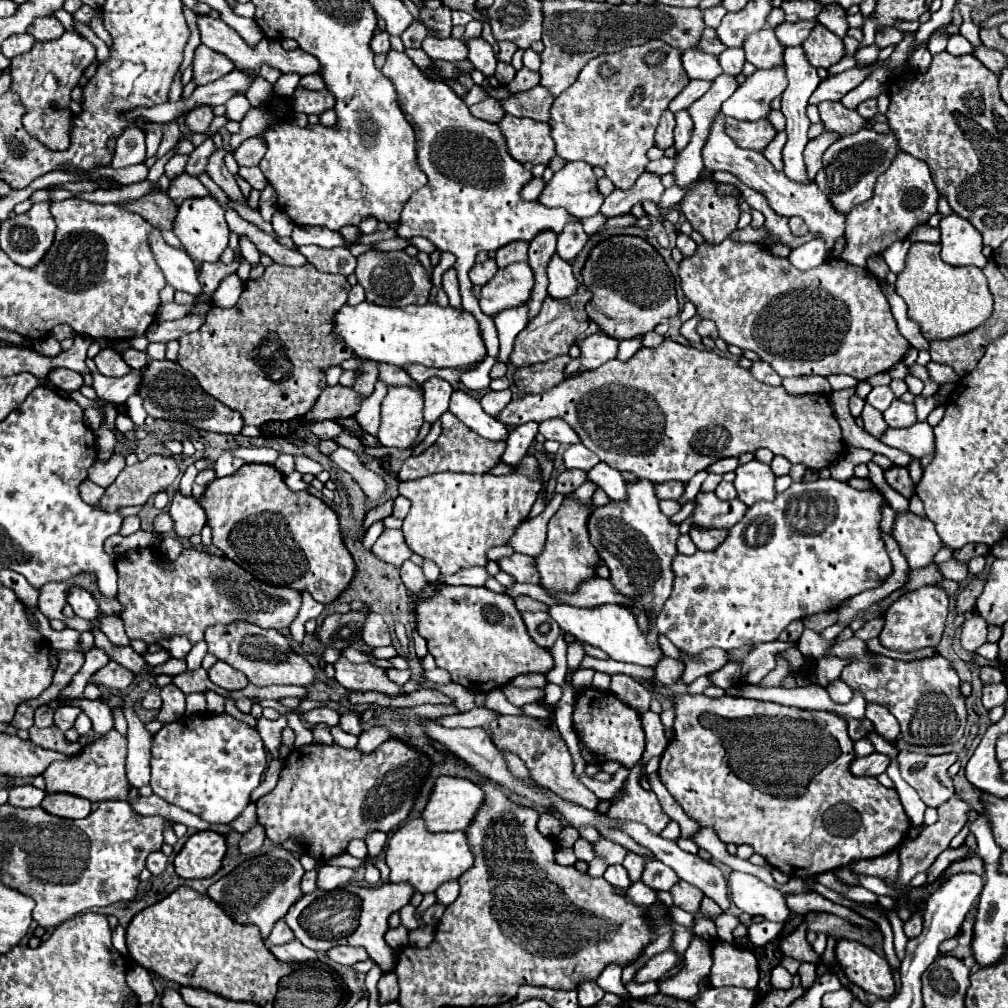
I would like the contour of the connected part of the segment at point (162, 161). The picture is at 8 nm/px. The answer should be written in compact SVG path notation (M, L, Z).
M179 142L175 147L170 149L170 151L168 151L164 157L160 157L160 159L158 159L158 161L156 161L156 163L150 167L150 173L148 173L148 181L156 183L156 181L162 177L162 173L164 173L164 165L168 163L168 159L170 159L170 157L173 157L176 154L178 144Z

